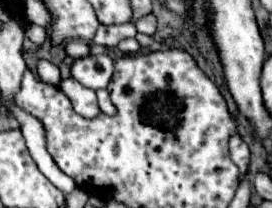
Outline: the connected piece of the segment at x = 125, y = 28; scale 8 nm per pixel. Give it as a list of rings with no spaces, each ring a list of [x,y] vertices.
[[[123,23],[123,25],[111,25],[111,27],[105,27],[101,25],[97,35],[93,37],[93,43],[95,45],[105,45],[105,47],[117,47],[119,41],[123,39],[129,39],[129,37],[135,37],[137,31],[135,31],[135,25],[133,23]]]

